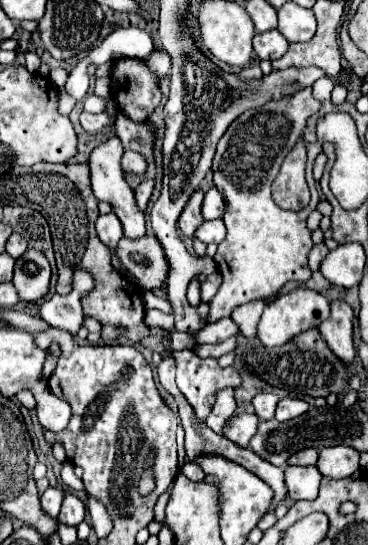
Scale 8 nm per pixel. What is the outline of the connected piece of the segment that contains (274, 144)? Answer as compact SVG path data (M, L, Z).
M310 88L296 92L292 98L268 102L260 110L248 110L236 118L226 134L220 138L214 156L214 186L224 196L226 212L222 216L226 224L226 238L218 244L214 256L223 283L216 296L210 300L210 312L206 324L228 318L236 306L250 300L264 300L276 294L288 280L306 282L312 272L308 268L308 252L314 246L312 234L306 228L306 218L318 204L318 192L312 178L312 162L322 152L320 144L308 144L306 180L312 192L310 204L302 212L288 212L274 204L270 186L280 172L284 156L302 140L306 120L322 108L322 102L312 96Z

